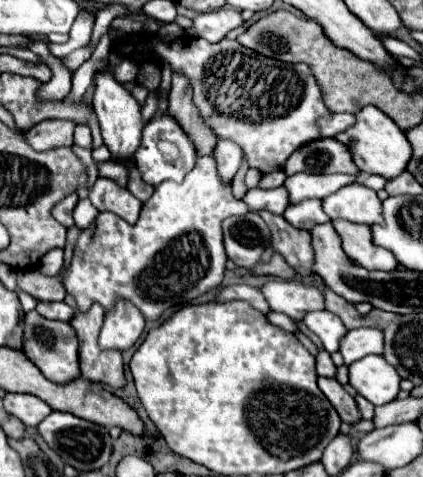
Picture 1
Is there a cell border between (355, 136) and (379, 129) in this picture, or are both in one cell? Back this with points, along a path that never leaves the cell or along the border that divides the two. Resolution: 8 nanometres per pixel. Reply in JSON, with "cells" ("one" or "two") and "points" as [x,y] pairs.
{"cells":"one","points":[[367,134]]}

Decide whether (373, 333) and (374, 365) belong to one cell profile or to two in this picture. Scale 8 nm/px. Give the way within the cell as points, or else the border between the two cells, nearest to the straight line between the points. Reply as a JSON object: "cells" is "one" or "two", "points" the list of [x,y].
{"cells":"two","points":[[348,367],[357,362],[357,360],[361,360],[361,358],[364,358],[368,355],[384,355]]}

